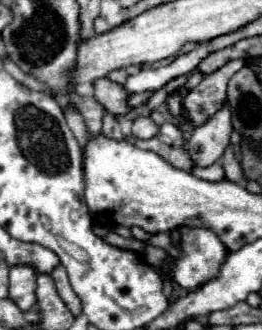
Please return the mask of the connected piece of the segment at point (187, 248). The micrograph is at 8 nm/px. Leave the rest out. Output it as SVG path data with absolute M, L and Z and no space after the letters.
M181 225L177 231L181 233L181 243L177 245L181 249L181 255L179 257L169 257L163 265L167 269L167 273L171 275L171 279L177 281L185 289L199 289L207 281L213 281L215 277L219 277L221 265L225 263L225 259L229 255L227 247L221 243L221 239L207 227Z

